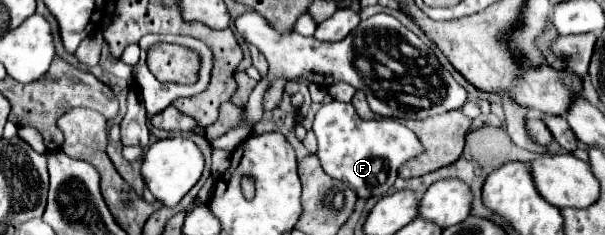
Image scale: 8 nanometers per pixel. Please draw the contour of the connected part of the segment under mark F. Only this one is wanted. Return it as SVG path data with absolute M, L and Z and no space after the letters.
M331 101L323 103L313 121L313 133L317 135L317 157L321 167L335 179L349 185L359 197L385 195L403 163L423 153L419 137L397 119L361 119L351 103Z

